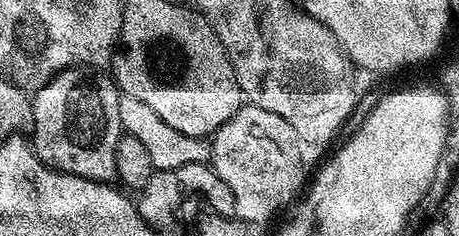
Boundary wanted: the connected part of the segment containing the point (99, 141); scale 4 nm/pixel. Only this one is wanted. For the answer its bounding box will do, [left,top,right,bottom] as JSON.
[29,67,124,182]

